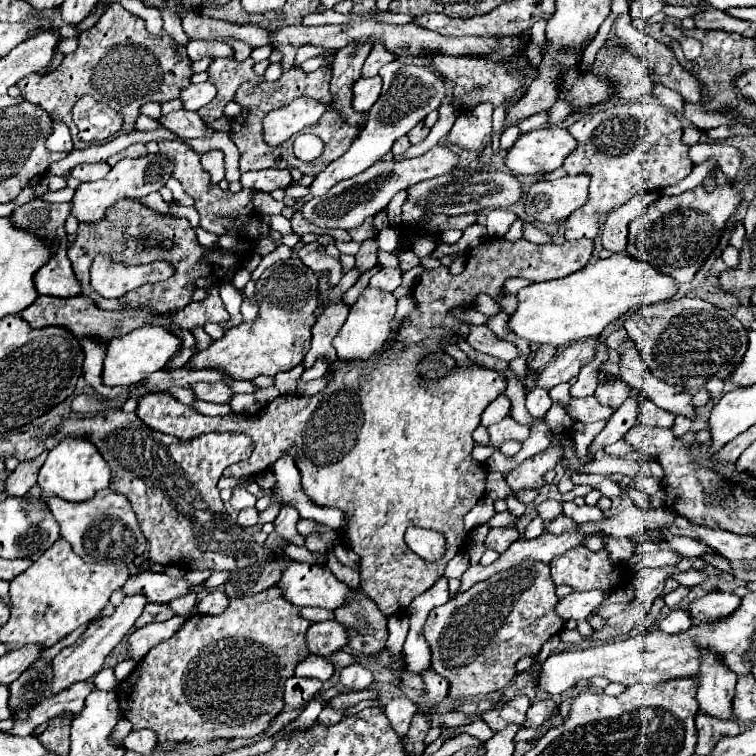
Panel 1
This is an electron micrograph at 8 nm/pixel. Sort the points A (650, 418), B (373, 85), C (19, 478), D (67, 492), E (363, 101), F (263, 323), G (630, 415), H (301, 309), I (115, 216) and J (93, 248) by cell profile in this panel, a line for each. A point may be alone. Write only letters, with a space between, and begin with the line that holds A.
A
B E
C
D
F H
G
I J

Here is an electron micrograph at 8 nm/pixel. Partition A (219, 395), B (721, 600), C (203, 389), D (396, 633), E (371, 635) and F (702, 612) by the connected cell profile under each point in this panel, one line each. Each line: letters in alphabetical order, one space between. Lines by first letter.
A C
B F
D
E

